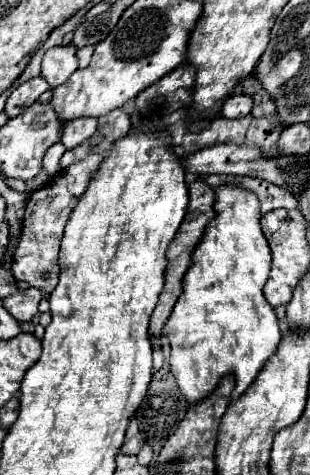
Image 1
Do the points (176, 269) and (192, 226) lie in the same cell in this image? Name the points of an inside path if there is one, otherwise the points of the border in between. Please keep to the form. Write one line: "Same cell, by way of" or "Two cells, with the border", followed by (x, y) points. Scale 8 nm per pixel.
Same cell, by way of (181, 259)

